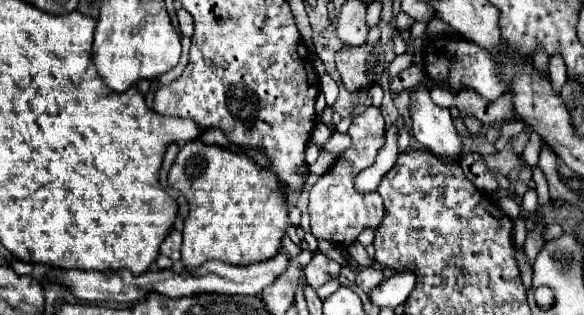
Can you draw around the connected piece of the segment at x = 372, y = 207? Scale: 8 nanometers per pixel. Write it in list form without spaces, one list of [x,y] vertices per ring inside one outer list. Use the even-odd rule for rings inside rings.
[[[376,106],[366,108],[364,114],[356,116],[350,124],[350,138],[352,138],[352,146],[338,156],[336,164],[318,178],[318,182],[312,186],[310,190],[310,228],[314,238],[324,238],[330,240],[336,246],[350,246],[356,236],[364,230],[364,228],[378,228],[384,216],[384,206],[382,206],[382,198],[378,192],[368,192],[362,194],[354,188],[354,180],[356,174],[362,172],[364,168],[368,168],[378,150],[384,144],[384,116]]]

